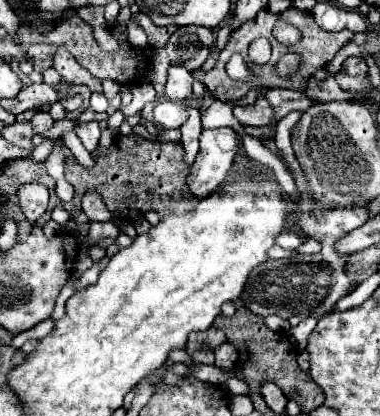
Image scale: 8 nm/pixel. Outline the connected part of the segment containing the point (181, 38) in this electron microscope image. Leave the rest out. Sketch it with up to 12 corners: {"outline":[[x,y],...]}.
{"outline":[[179,27],[165,51],[171,65],[197,71],[215,45],[207,27]]}

